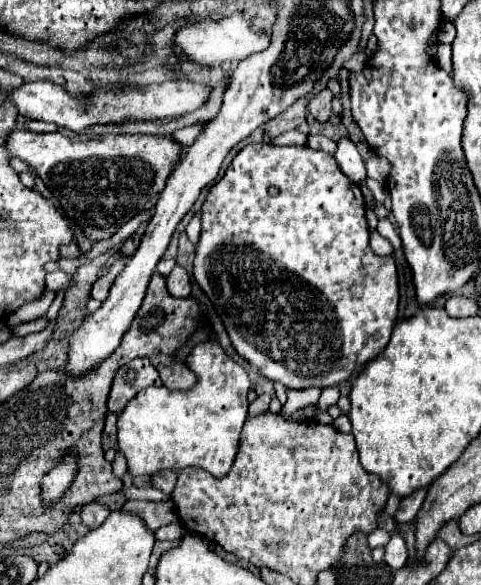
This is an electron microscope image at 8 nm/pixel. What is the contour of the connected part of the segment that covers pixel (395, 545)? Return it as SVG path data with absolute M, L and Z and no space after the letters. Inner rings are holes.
M395 531L389 539L389 543L385 545L385 563L391 567L391 569L401 569L409 559L409 551L407 551L407 545L405 545L405 539L399 531Z

